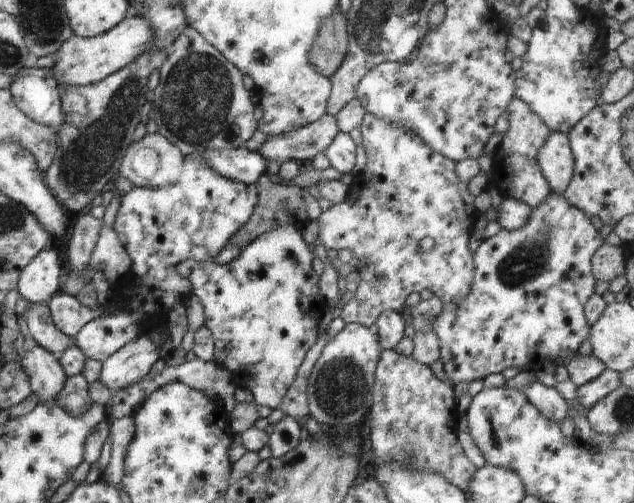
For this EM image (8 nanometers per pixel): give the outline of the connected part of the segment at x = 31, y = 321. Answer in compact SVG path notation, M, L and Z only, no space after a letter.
M47 303L32 304L24 314L28 330L37 344L48 352L60 356L67 348L75 344L75 339L66 336L54 323Z

